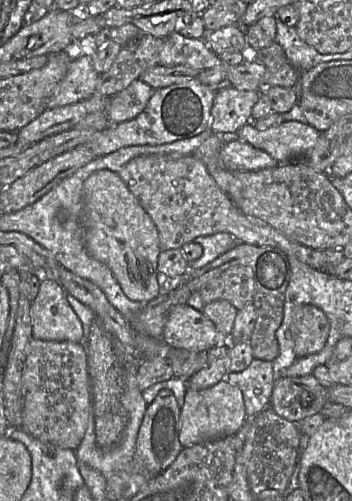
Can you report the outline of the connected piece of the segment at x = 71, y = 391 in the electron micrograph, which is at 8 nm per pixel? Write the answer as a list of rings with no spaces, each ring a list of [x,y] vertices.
[[[33,338],[22,376],[24,406],[21,429],[44,443],[76,450],[92,411],[87,349],[83,343]]]

